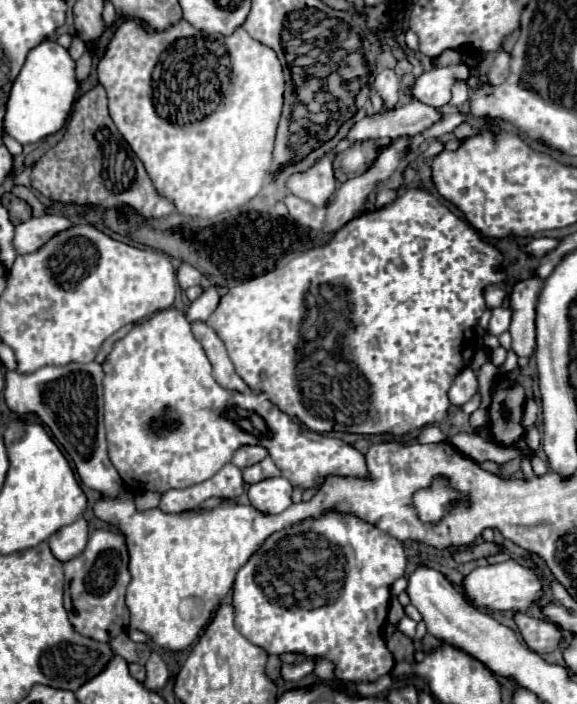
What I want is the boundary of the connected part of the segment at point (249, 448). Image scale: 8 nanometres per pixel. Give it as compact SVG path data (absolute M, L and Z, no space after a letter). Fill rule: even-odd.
M246 445L246 447L240 447L240 449L234 453L232 463L234 463L236 467L244 469L244 467L250 467L250 465L262 461L266 455L268 455L268 451L266 451L264 447L260 447L260 445Z

